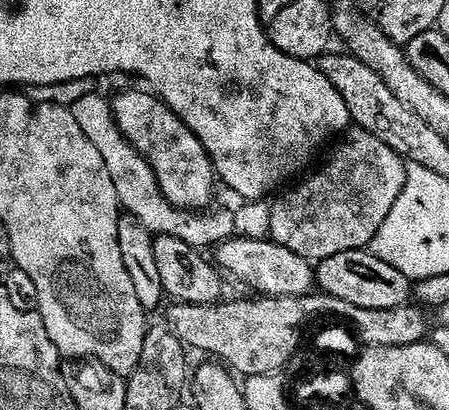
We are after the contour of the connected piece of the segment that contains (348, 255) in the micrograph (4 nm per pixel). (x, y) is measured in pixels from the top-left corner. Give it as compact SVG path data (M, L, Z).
M339 249L316 268L317 287L327 296L347 300L368 309L396 309L409 303L412 292L411 275L394 264L379 261L367 249Z

